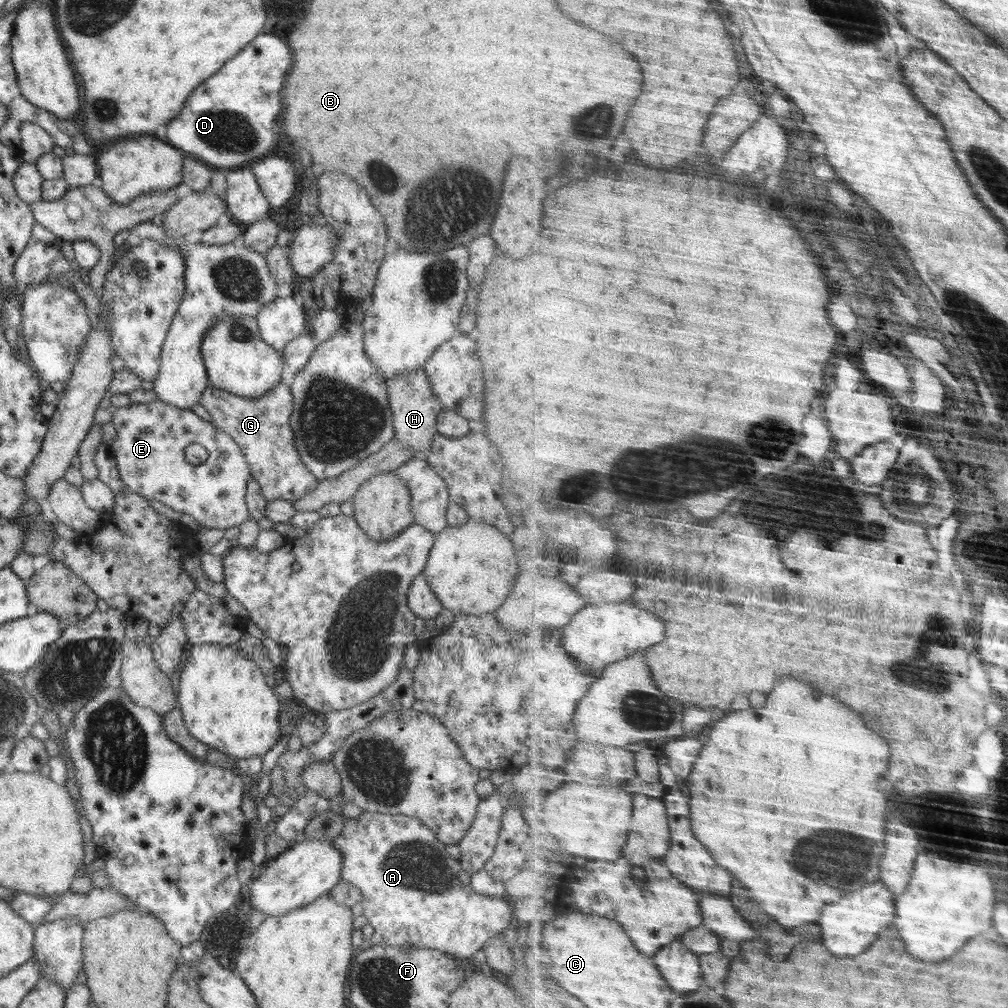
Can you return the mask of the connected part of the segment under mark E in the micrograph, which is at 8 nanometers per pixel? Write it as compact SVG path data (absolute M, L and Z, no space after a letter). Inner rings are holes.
M158 398L146 403L131 402L127 406L116 408L111 421L116 429L116 438L112 444L107 445L107 450L116 461L120 479L130 491L146 499L154 498L184 516L188 514L200 526L206 526L206 529L226 530L233 526L238 527L251 518L245 501L248 490L246 484L251 476L250 467L241 448L227 432L202 419L190 409L166 404ZM189 444L201 444L206 448L210 455L206 462L198 465L186 462L185 450Z

